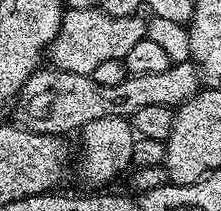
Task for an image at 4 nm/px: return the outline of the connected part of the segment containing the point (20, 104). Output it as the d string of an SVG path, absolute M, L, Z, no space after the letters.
M193 61L173 63L166 71L155 72L149 76L131 74L121 84L96 84L96 80L92 80L88 74L73 74L53 68L39 68L26 81L22 93L16 99L17 121L32 132L70 136L73 130L74 133L81 132L85 126L92 124L92 120L104 120L104 116L129 118L131 114L140 112L140 108L148 108L148 104L160 104L171 108L182 106L193 94L198 93L203 82L204 79Z

